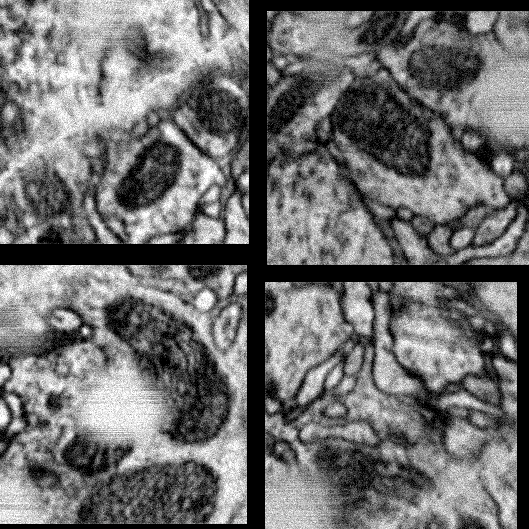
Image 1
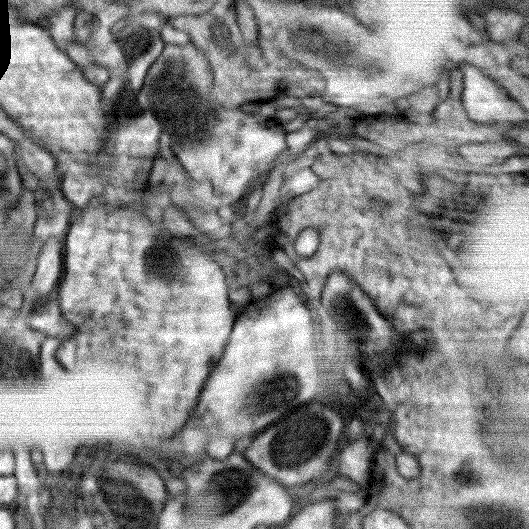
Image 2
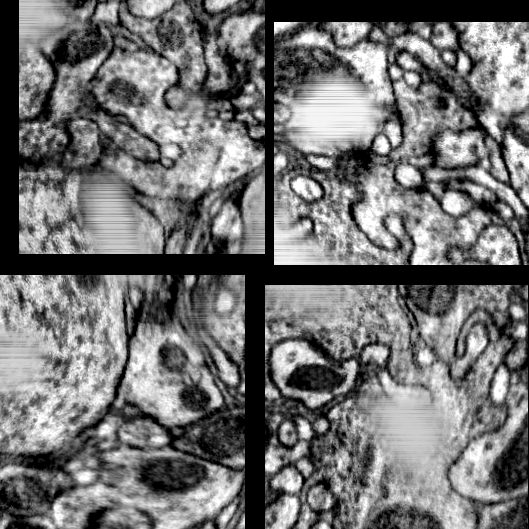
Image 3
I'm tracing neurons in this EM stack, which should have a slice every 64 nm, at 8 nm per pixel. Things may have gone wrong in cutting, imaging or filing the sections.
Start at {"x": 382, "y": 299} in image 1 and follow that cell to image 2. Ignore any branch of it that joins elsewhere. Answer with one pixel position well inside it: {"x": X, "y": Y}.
{"x": 487, "y": 103}

